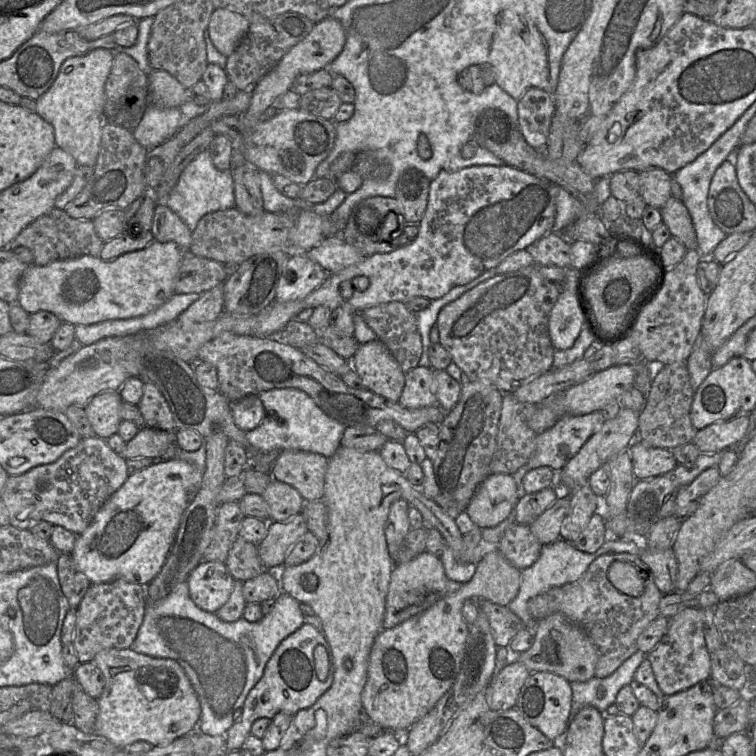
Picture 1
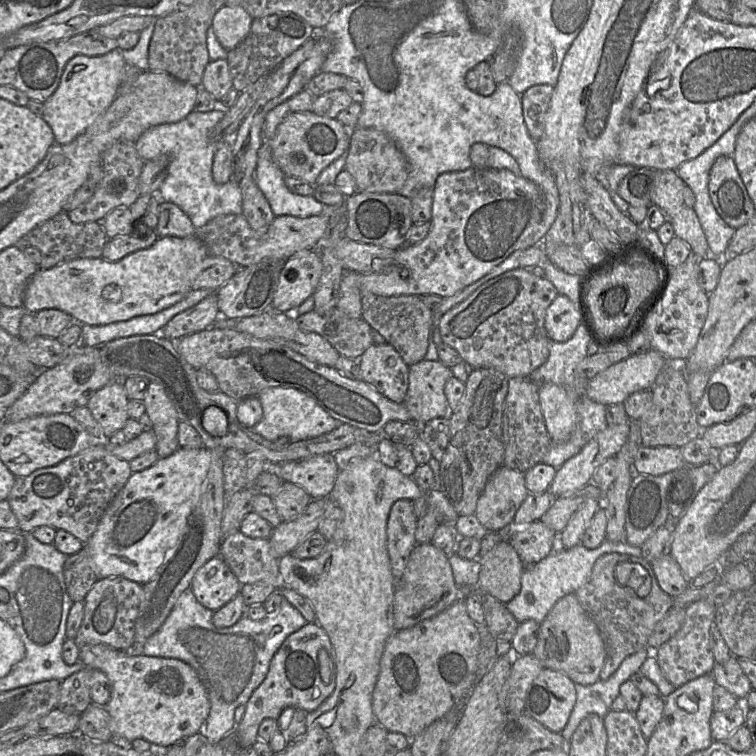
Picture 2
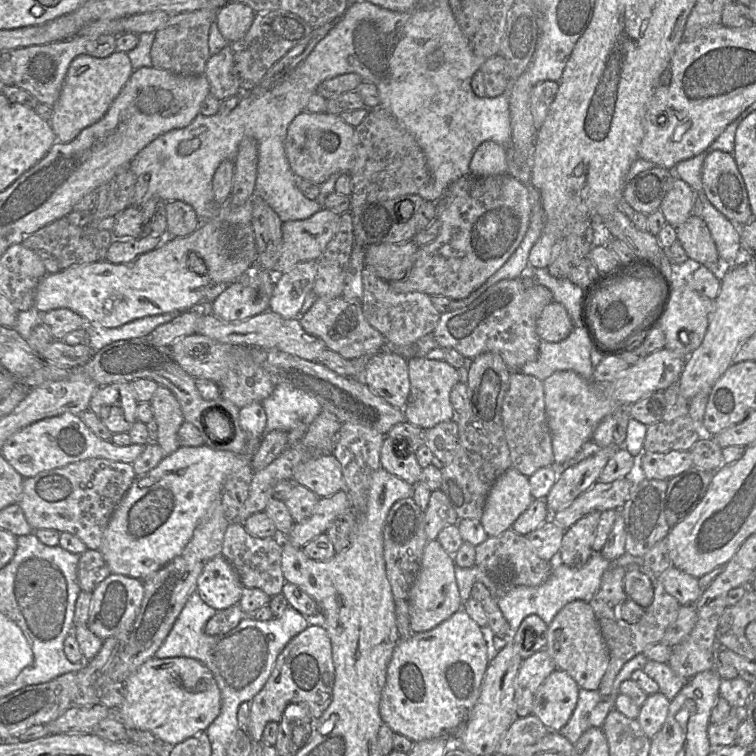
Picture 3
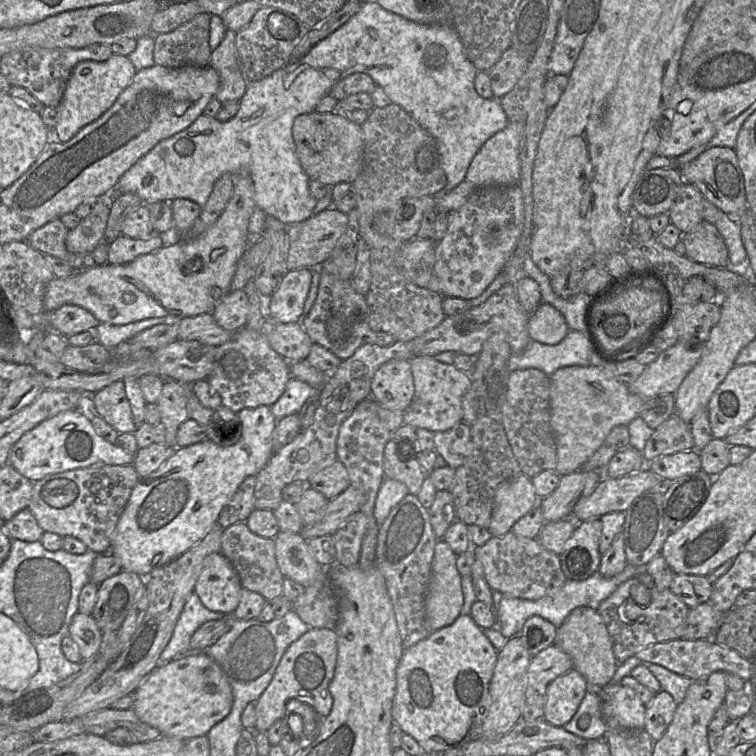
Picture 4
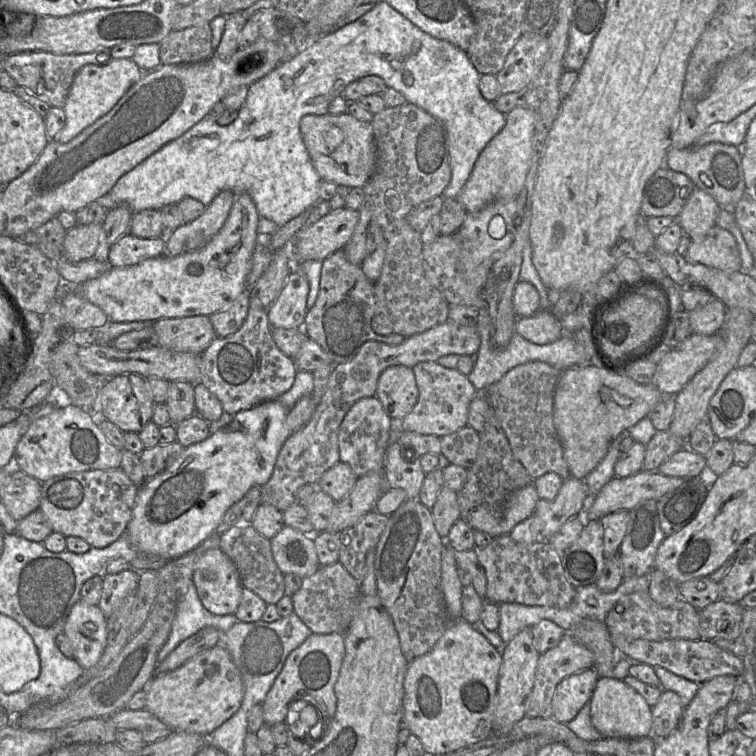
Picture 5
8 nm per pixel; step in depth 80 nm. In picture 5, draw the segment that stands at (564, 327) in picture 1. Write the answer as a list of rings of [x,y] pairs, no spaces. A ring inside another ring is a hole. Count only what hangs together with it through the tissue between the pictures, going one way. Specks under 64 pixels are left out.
[[[541,309],[529,317],[516,318],[514,330],[539,345],[553,343],[564,333],[560,321],[550,311]]]

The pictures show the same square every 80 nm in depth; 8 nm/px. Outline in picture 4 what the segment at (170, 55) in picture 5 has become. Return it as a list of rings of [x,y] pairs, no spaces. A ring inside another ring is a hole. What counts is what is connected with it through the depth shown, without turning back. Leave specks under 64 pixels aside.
[[[201,13],[171,32],[154,35],[155,64],[170,68],[209,65],[210,19],[211,14]]]

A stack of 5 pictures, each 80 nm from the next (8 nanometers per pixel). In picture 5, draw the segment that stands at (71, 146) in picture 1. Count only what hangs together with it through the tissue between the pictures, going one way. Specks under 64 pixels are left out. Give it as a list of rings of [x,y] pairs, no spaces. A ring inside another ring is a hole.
[[[132,58],[111,59],[105,65],[84,65],[75,75],[66,103],[63,107],[66,123],[54,140],[67,143],[106,115],[143,76],[142,70]]]

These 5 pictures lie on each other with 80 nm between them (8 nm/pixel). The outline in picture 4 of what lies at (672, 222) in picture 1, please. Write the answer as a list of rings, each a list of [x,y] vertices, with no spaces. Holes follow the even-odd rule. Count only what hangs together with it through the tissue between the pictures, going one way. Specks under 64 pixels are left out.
[[[702,221],[693,231],[683,234],[685,256],[707,266],[729,266],[728,249],[714,224]]]

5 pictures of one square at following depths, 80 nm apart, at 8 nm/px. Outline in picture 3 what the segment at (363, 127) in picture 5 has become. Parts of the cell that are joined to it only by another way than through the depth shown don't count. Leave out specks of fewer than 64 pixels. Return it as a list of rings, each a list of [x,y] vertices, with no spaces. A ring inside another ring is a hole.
[[[306,110],[290,123],[284,149],[296,177],[321,184],[333,174],[349,174],[355,156],[355,128],[339,115],[312,113]]]

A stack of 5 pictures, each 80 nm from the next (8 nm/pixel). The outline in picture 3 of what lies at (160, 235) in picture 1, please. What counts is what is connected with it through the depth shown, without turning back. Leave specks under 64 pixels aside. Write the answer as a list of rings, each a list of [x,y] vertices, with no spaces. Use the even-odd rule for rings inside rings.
[[[182,201],[166,203],[167,237],[186,237],[202,224],[194,208]]]

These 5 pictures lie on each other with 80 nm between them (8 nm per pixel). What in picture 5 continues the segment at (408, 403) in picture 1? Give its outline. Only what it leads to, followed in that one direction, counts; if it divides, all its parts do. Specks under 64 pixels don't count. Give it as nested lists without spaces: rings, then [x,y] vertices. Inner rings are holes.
[[[433,361],[416,364],[412,368],[418,388],[418,400],[402,421],[394,422],[402,431],[443,437],[467,426],[468,408],[477,390],[457,369],[449,369]]]

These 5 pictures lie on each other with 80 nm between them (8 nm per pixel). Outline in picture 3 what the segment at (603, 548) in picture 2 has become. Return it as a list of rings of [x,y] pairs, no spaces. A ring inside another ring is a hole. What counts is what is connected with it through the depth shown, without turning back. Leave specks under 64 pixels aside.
[[[593,551],[589,560],[581,568],[571,568],[565,564],[552,566],[550,575],[539,586],[510,587],[498,600],[498,606],[509,623],[511,634],[515,634],[523,619],[529,615],[539,616],[547,625],[551,623],[555,615],[569,602],[582,600],[589,602],[598,592],[601,578],[605,570],[618,566],[645,565],[643,557],[632,556],[625,552],[615,560],[605,559],[601,552]]]

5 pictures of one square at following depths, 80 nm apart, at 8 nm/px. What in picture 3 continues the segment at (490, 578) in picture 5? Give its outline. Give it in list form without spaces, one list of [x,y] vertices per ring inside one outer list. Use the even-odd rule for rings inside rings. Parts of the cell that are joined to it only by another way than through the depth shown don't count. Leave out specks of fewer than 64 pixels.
[[[511,529],[498,536],[490,536],[476,546],[475,564],[488,573],[497,585],[496,595],[500,598],[510,587],[539,586],[550,575],[552,565],[550,561],[539,558],[533,551],[529,540]]]

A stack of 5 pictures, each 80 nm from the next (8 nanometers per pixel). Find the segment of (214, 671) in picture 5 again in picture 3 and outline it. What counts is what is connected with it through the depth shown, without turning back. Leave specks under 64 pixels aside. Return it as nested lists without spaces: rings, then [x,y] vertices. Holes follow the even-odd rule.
[[[152,657],[125,681],[123,695],[123,703],[115,710],[126,730],[149,731],[165,746],[174,746],[201,732],[205,732],[221,711],[221,692],[213,674],[206,665],[188,657]]]

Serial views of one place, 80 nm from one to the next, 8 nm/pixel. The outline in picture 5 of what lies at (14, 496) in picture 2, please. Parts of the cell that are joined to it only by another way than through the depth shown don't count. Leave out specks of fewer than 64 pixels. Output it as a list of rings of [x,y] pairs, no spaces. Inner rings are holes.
[[[120,468],[71,472],[41,483],[39,510],[49,521],[53,532],[64,537],[74,536],[85,540],[92,548],[104,548],[126,533],[131,520],[139,487]]]

